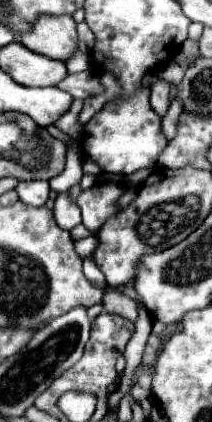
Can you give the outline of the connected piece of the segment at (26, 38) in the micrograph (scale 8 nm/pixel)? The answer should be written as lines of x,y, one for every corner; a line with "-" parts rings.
39,16
25,34
17,36
29,50
55,58
67,60
77,48
77,32
73,16

